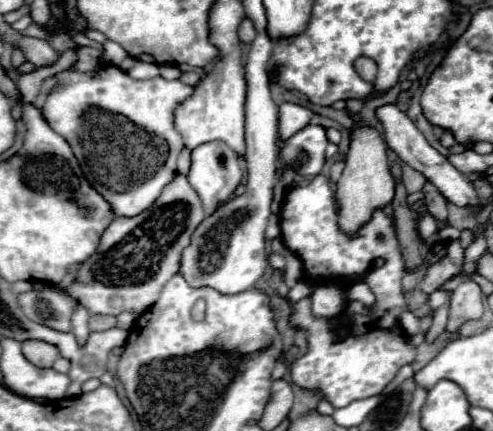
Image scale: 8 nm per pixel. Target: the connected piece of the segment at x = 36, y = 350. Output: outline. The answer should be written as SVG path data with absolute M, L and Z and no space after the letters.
M23 341L23 355L29 363L35 363L35 367L49 369L59 357L59 351L55 345L49 345L45 341Z

